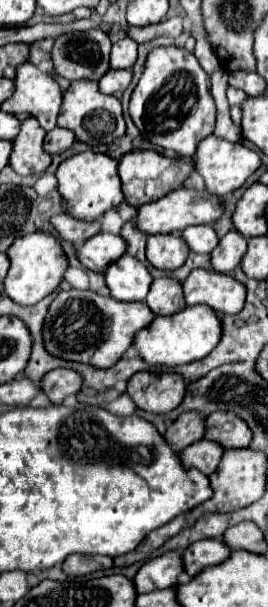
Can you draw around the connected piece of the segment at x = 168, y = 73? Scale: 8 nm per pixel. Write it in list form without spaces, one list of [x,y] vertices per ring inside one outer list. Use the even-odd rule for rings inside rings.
[[[157,47],[149,53],[143,77],[133,89],[129,115],[143,139],[171,151],[175,157],[191,157],[197,143],[213,133],[215,101],[211,97],[211,79],[193,53],[183,47]]]

